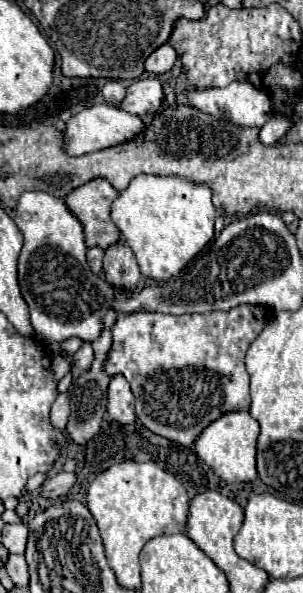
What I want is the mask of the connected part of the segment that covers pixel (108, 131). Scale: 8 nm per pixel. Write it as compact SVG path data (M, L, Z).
M96 104L90 108L84 108L80 114L72 116L66 122L66 132L64 132L64 144L66 144L66 152L70 156L82 156L88 152L96 152L96 150L104 150L110 146L118 146L124 144L140 134L144 134L146 124L138 118L138 116L130 116L128 112L120 110L118 106L112 104Z

